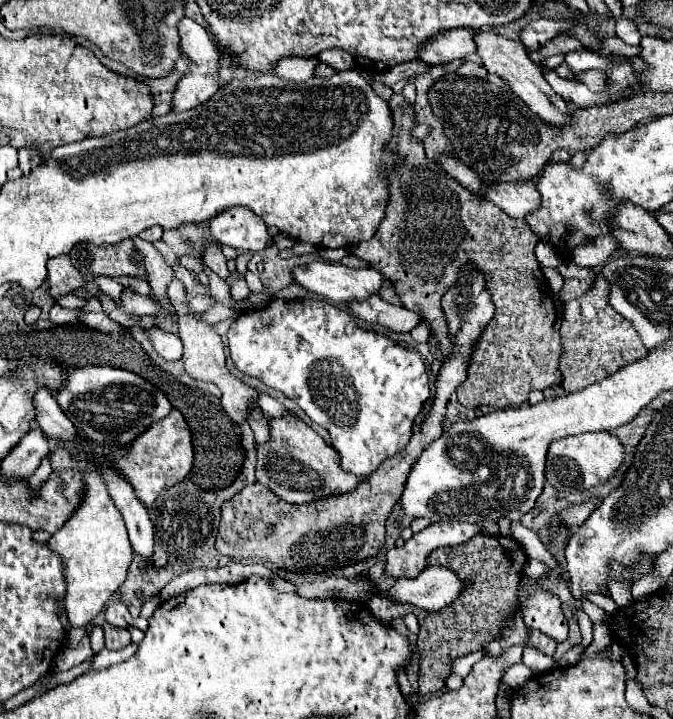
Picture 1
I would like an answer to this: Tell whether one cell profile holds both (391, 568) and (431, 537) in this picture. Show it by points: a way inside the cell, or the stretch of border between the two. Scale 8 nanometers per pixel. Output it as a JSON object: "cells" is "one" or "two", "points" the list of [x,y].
{"cells":"one","points":[[407,556]]}

